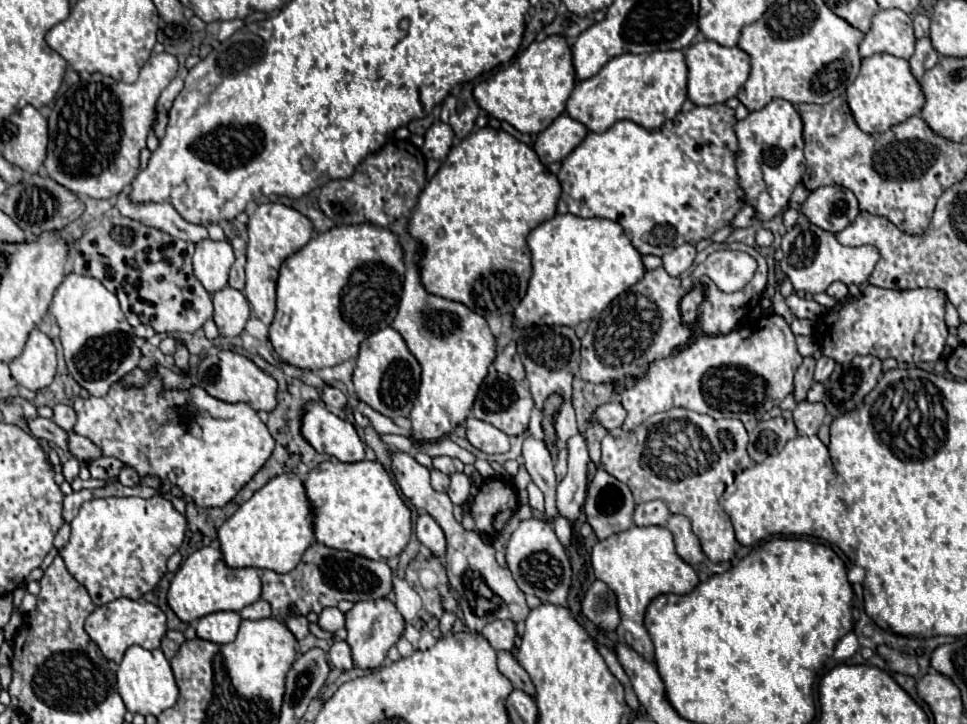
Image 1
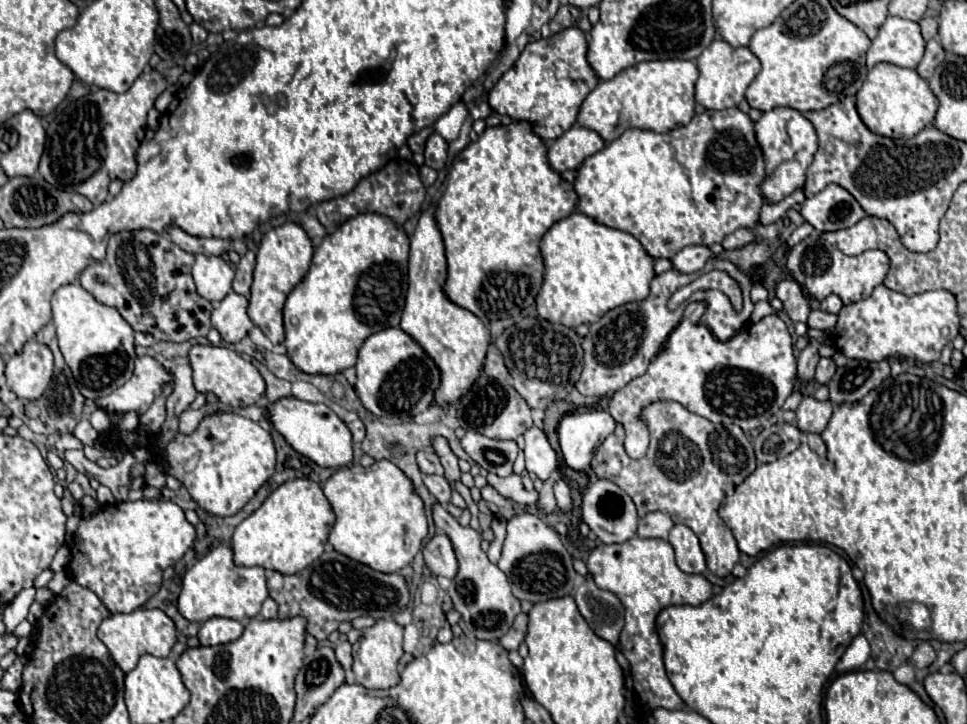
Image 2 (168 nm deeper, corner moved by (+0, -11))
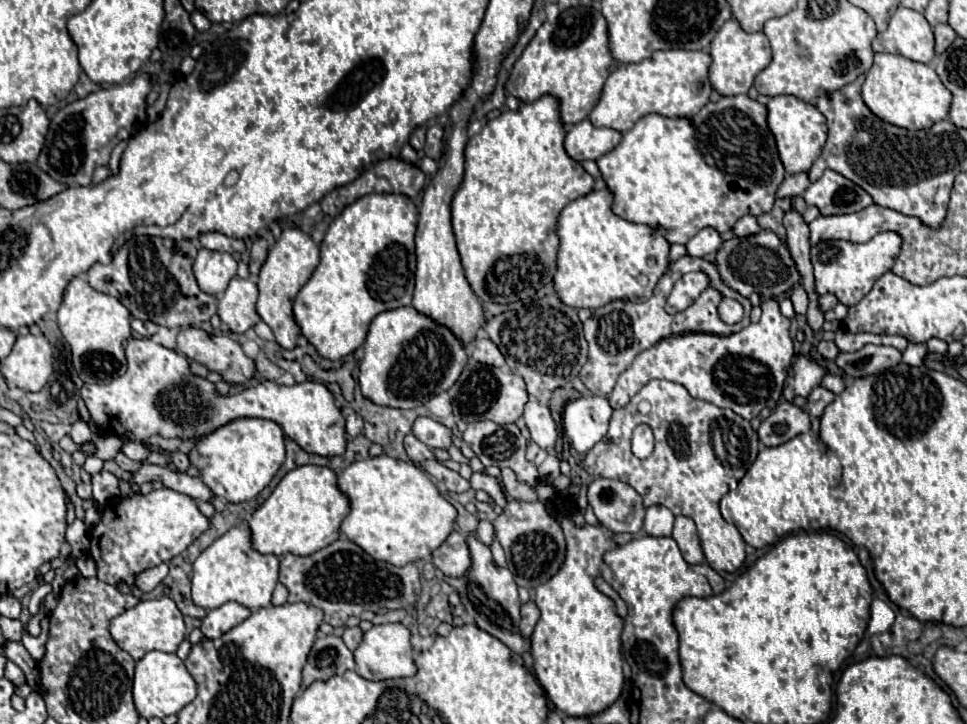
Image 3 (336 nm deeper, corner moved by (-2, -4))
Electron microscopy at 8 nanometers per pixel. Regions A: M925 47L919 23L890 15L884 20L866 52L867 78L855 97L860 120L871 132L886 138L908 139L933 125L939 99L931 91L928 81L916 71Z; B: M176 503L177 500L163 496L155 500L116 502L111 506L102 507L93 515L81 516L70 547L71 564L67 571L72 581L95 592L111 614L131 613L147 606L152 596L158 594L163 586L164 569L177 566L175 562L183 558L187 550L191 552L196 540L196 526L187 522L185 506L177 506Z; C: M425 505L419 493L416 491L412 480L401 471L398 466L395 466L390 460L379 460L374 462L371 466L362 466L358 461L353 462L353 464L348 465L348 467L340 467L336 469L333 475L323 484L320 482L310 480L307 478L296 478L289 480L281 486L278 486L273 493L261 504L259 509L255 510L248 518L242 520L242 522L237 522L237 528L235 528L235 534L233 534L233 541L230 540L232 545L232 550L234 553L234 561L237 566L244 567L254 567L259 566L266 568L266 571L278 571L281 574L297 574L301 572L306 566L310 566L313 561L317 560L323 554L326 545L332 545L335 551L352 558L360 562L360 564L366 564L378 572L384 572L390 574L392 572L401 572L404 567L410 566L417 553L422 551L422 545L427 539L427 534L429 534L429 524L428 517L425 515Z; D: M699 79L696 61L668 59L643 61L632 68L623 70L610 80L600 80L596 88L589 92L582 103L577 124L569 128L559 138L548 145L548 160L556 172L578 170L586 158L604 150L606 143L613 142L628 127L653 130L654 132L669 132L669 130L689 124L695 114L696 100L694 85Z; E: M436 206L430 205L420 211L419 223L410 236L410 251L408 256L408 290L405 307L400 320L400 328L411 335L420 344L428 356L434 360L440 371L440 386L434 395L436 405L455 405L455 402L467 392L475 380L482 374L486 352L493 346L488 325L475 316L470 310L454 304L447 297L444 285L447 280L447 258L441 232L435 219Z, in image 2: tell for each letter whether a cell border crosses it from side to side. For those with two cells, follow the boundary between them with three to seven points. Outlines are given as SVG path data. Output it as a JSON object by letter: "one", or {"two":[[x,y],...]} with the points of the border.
{"A":{"two":[[868,69],[881,61],[915,69]]},"B":"one","C":{"two":[[322,484],[322,492],[332,507],[335,516],[334,523],[327,537],[329,543]]},"D":{"two":[[577,124],[592,129],[605,143]]},"E":"one"}

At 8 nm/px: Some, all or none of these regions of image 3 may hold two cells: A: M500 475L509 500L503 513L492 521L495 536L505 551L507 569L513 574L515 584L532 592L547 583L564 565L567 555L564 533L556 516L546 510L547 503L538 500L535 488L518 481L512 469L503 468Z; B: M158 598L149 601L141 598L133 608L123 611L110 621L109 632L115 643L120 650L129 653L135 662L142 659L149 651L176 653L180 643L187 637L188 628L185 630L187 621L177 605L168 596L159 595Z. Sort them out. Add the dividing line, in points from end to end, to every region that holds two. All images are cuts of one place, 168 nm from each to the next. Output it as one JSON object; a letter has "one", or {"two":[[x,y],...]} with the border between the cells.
{"A":{"two":[[509,499],[511,497],[528,501],[537,500]]},"B":"one"}

